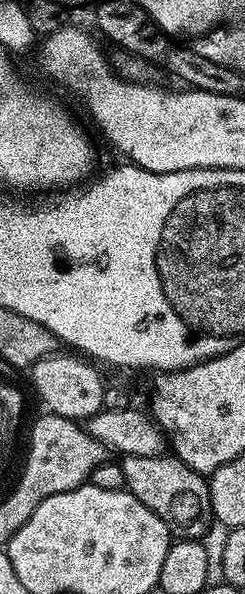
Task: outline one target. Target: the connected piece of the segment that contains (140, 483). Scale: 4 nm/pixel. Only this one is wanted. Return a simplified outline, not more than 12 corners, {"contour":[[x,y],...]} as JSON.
{"contour":[[178,455],[123,456],[127,488],[175,540],[213,525],[211,486]]}

